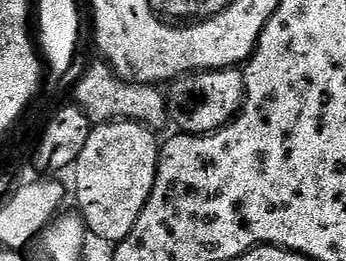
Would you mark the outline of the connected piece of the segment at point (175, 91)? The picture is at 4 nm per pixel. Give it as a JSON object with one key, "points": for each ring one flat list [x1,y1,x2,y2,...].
{"points":[[239,69,198,70,174,77,166,86,166,118,185,134,212,134,236,117,244,97,244,76]]}

